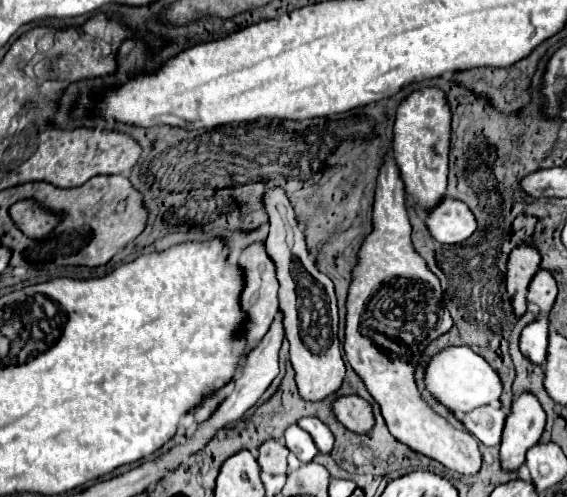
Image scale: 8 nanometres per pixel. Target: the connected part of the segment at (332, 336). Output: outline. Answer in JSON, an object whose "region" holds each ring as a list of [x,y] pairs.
{"region":[[[272,188],[264,196],[264,204],[270,216],[270,234],[266,240],[266,252],[274,260],[276,276],[280,284],[280,312],[284,316],[284,332],[290,342],[290,364],[296,372],[296,384],[300,396],[310,402],[324,400],[342,386],[346,364],[340,352],[338,340],[338,310],[332,280],[322,274],[314,260],[306,252],[304,232],[296,222],[290,200],[282,188]]]}

